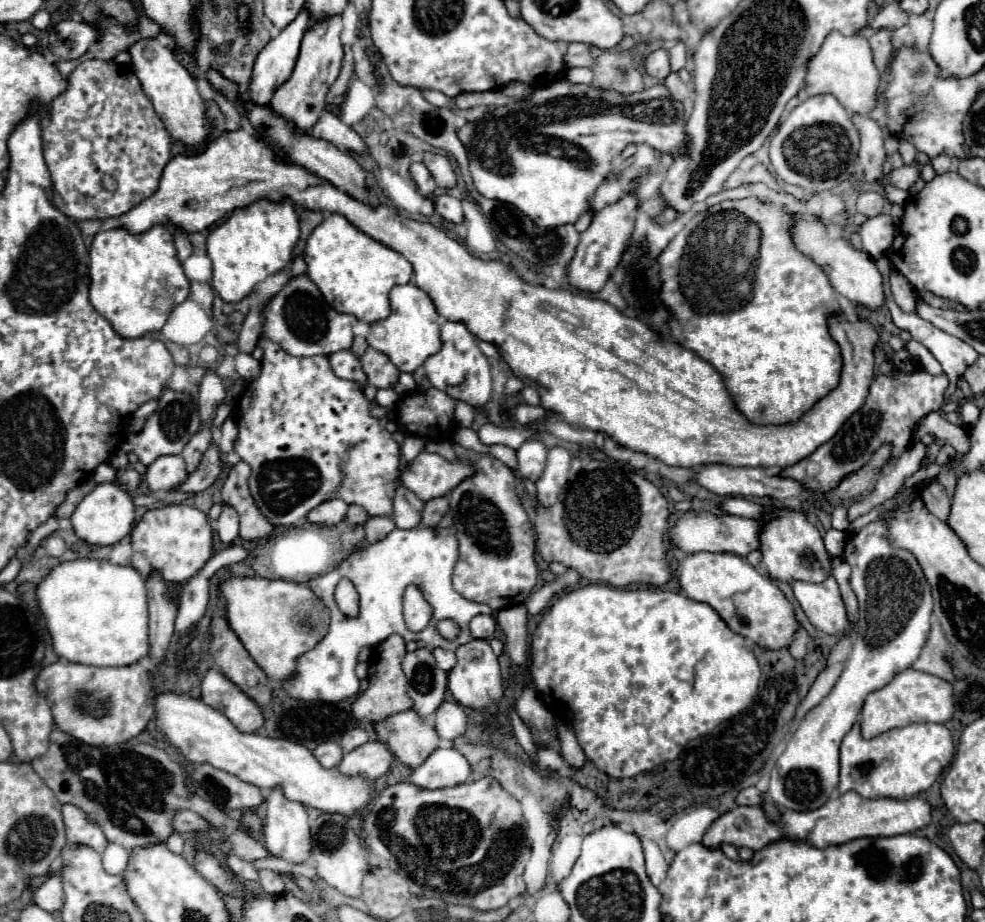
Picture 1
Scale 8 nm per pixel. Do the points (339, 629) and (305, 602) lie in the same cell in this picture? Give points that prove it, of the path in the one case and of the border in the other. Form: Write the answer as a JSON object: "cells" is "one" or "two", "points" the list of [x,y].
{"cells":"two","points":[[297,665],[297,660],[304,653],[314,649],[326,637],[331,623],[330,610],[327,610],[326,604],[314,595],[314,592],[307,584]]}

